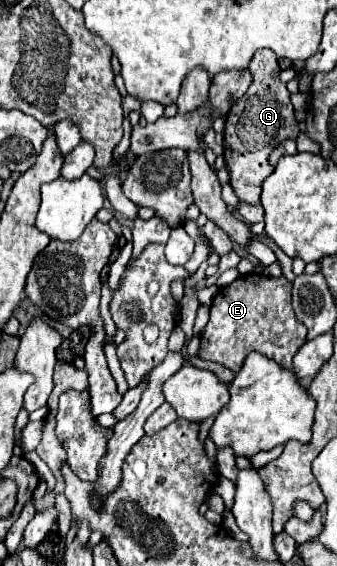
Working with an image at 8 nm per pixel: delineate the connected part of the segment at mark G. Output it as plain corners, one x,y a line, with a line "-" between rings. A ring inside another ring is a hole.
261,49
251,59
249,71
253,75
251,87
241,97
243,109
237,105
227,115
225,123
225,163
231,173
231,187
243,203
261,203
261,183
273,171
269,163
269,153
285,139
295,139
299,127
293,115
293,105
289,101
289,91
279,79
279,63
275,53

